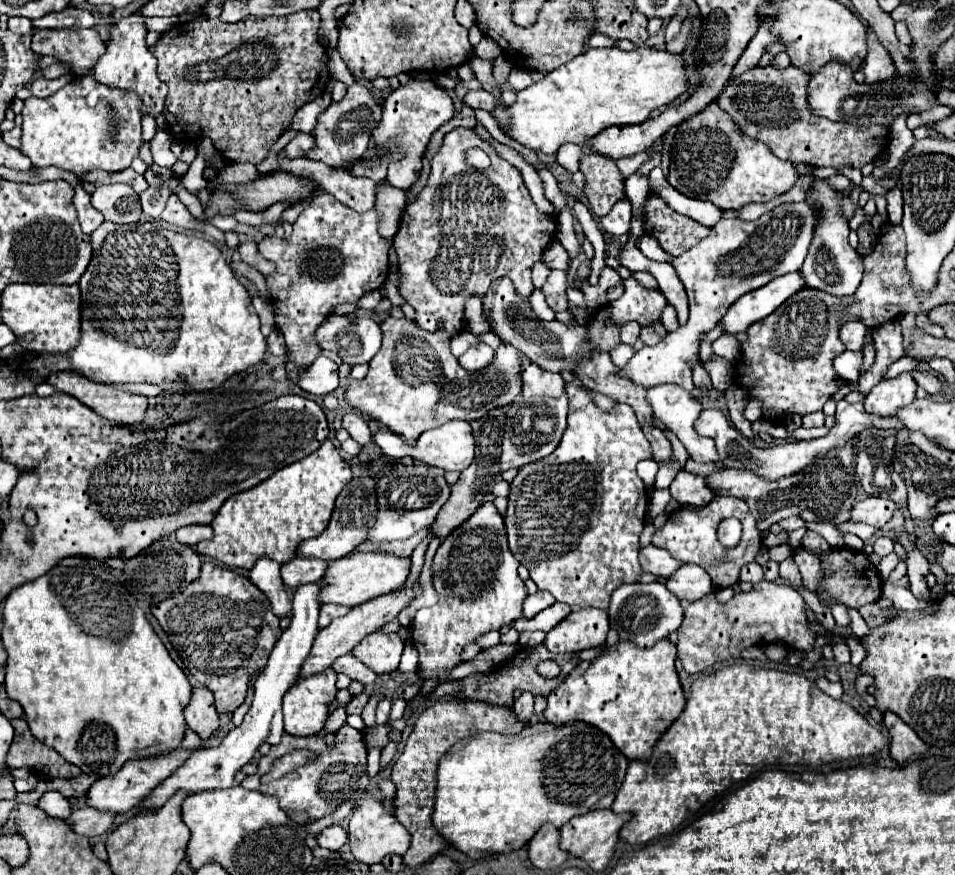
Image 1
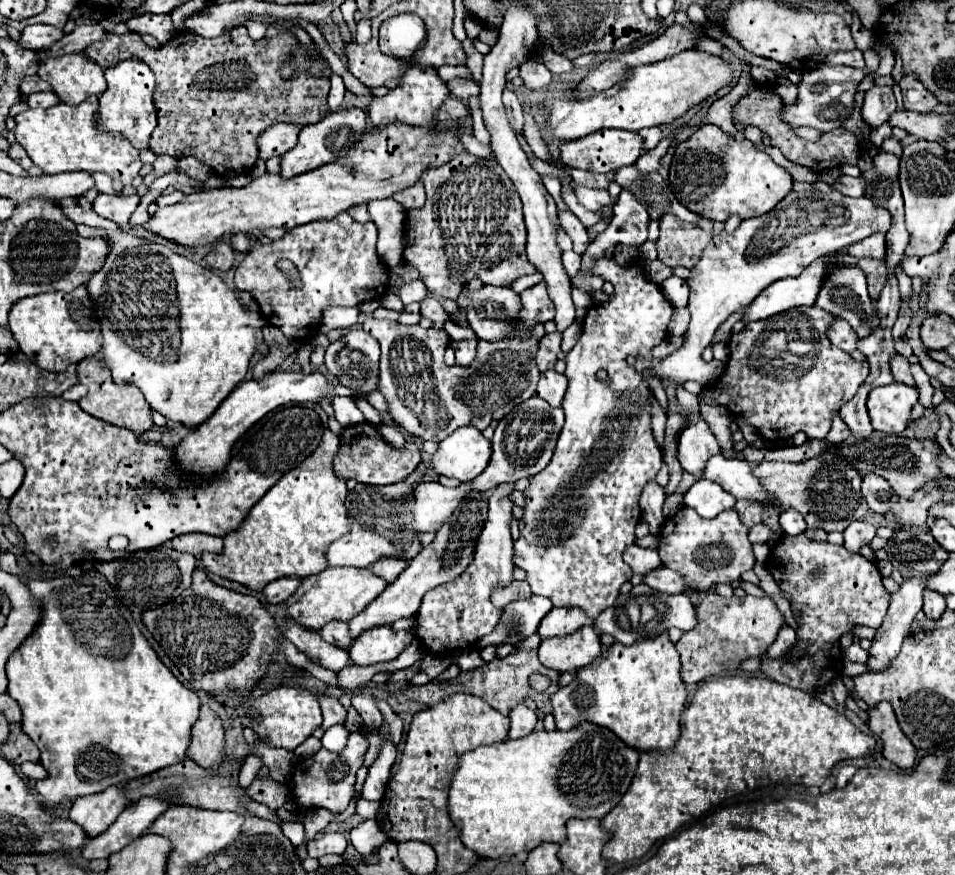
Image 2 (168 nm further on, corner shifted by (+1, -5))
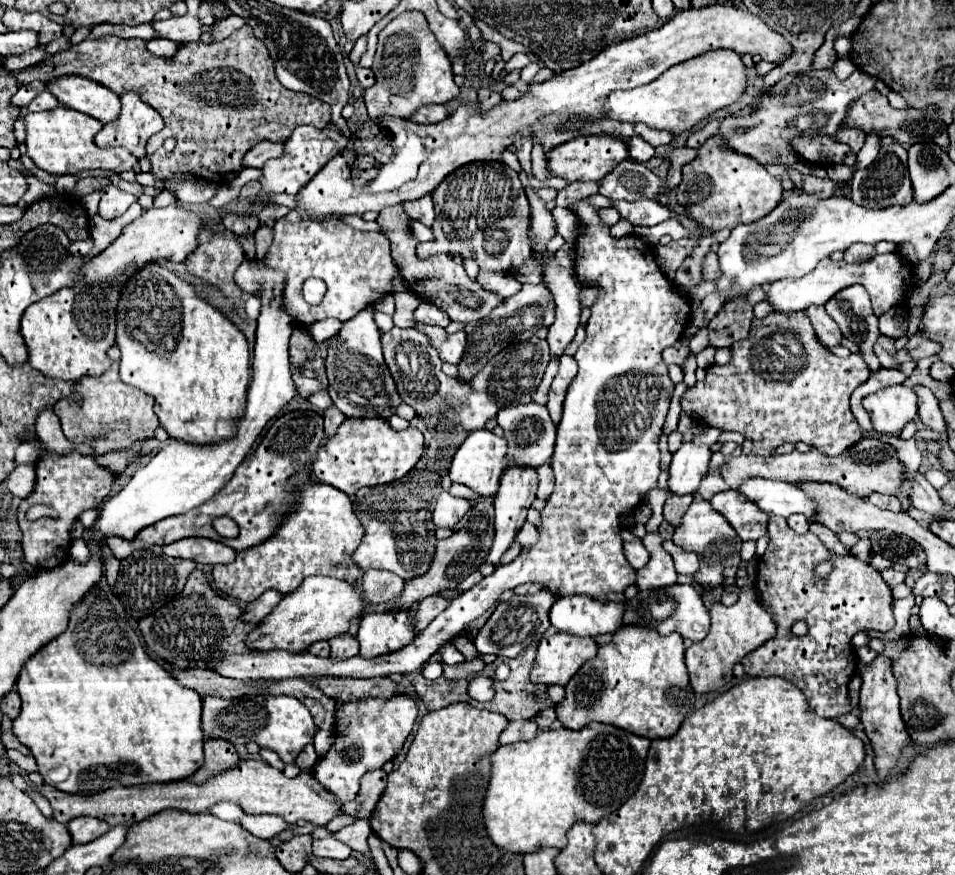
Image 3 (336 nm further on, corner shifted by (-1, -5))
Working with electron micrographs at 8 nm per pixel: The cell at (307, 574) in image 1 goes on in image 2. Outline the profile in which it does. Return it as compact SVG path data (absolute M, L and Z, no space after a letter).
M282 577L282 579L276 579L270 585L266 585L262 593L270 605L278 605L292 595L292 591L300 585L300 581L302 579L298 579L298 577Z

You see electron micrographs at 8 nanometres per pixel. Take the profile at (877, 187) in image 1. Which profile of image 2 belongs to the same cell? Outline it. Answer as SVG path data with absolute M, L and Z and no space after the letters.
M842 175L836 183L834 183L834 189L842 195L848 195L848 197L862 197L864 195L864 189L866 189L866 181L862 177L854 179L854 177L846 177Z

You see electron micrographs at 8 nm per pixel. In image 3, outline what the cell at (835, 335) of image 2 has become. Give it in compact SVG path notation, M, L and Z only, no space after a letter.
M808 307L806 309L806 315L810 317L812 321L812 327L818 335L818 339L826 345L826 347L836 347L842 343L844 335L840 335L840 327L836 327L836 321L826 313L824 307Z

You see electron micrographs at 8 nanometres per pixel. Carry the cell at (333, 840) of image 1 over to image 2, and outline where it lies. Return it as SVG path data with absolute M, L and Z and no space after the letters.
M324 833L308 841L308 855L320 859L328 853L342 855L346 851L346 837L342 833Z

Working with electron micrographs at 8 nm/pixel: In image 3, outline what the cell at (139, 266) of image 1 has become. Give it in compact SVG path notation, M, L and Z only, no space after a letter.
M148 263L148 267L142 267L138 273L134 273L128 283L122 287L120 293L120 303L118 303L118 313L116 313L116 345L122 351L122 361L120 361L120 379L128 385L134 385L138 389L142 389L144 393L152 395L156 399L156 415L160 419L160 425L168 431L170 437L174 439L182 439L186 443L216 443L218 439L226 439L230 437L234 431L234 419L242 415L244 411L244 403L246 403L246 389L248 389L248 377L250 377L250 351L248 351L248 341L244 337L244 333L214 305L210 305L204 297L198 295L196 287L186 283L184 279L180 279L178 273L166 269L160 263Z

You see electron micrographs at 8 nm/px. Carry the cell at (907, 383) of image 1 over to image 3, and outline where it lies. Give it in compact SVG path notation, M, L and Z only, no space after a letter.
M892 385L868 395L862 405L872 419L872 427L878 433L896 435L918 413L916 393L910 387Z

